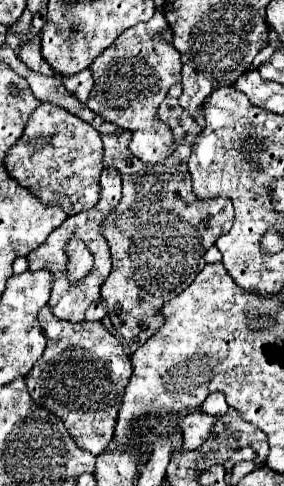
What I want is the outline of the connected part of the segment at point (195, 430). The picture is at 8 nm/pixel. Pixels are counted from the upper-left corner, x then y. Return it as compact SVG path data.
M190 412L182 422L182 436L184 436L184 444L186 448L194 450L200 448L200 444L206 440L206 436L210 434L210 428L214 424L212 416L206 416L206 412Z

